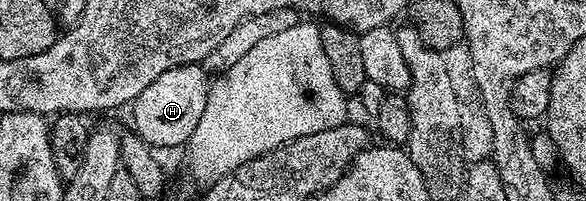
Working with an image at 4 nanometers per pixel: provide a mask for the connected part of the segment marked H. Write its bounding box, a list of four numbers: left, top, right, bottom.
[132,64,210,150]

